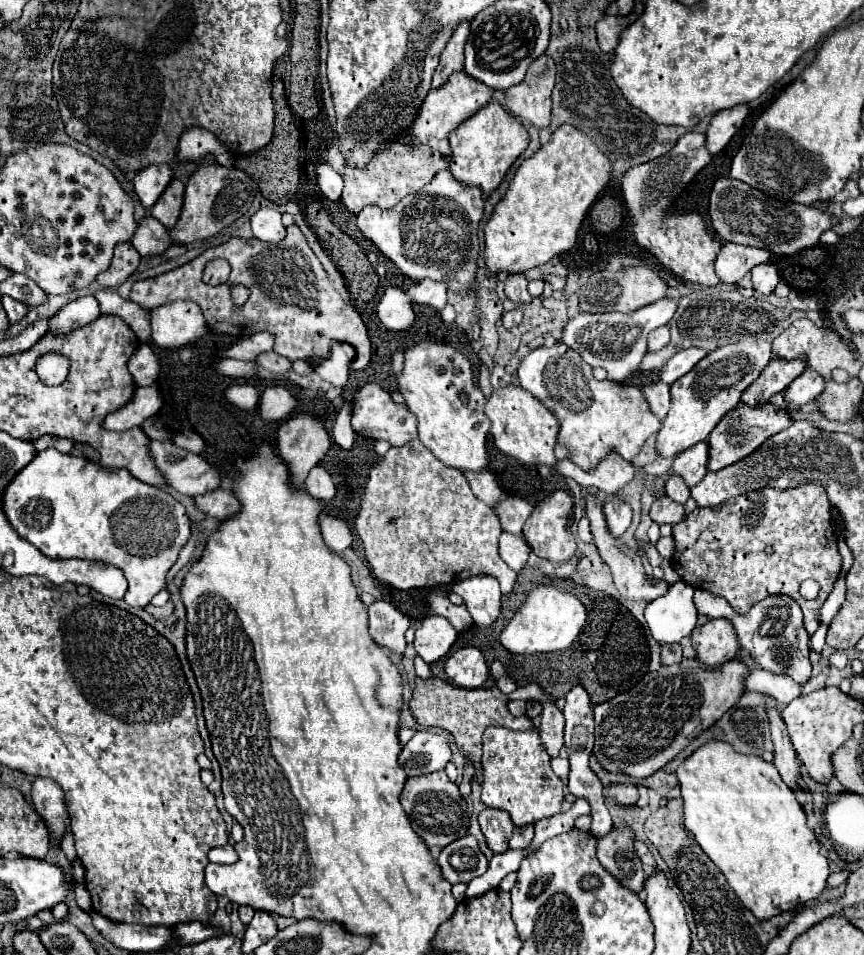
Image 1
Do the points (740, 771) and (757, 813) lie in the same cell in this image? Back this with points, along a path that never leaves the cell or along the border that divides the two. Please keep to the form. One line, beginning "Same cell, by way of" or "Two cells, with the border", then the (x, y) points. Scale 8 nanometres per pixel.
Same cell, by way of (754, 791)

